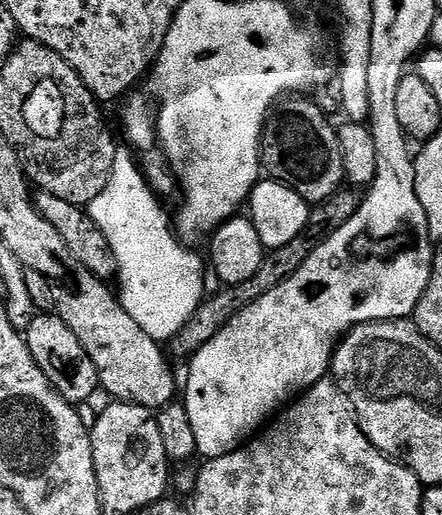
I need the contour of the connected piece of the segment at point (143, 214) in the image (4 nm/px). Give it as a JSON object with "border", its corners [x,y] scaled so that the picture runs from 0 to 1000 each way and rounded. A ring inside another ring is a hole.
{"border":[[[265,285],[249,353],[213,392],[197,396],[195,410],[222,431],[222,447],[240,454],[249,485],[258,485],[271,551],[267,573],[285,610],[294,610],[339,656],[387,664],[466,581],[466,513],[403,456],[391,429],[362,398],[369,394],[335,359],[319,320],[312,311],[308,318],[299,301],[296,285]]]}

